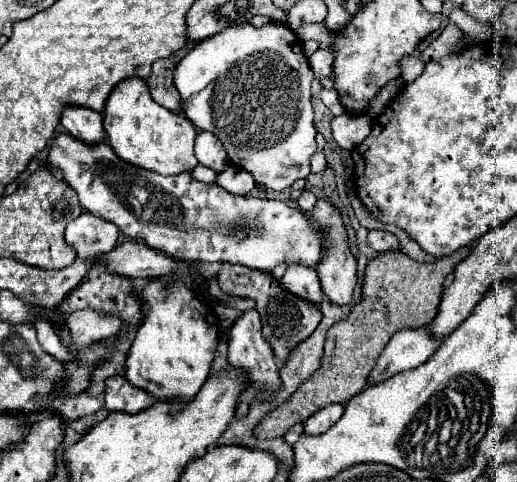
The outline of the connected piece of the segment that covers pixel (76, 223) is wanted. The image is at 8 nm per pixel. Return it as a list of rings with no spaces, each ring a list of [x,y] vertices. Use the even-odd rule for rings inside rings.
[[[83,211],[77,219],[73,219],[65,229],[67,243],[73,243],[77,255],[81,259],[97,257],[99,253],[107,253],[117,245],[119,229],[111,221],[89,215]]]

